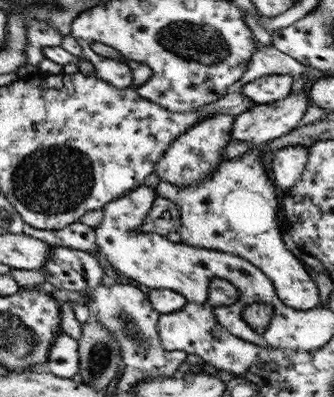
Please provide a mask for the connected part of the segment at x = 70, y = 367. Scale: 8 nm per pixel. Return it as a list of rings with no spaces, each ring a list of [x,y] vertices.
[[[57,331],[42,370],[59,378],[74,379],[78,371],[78,341],[65,332]]]

